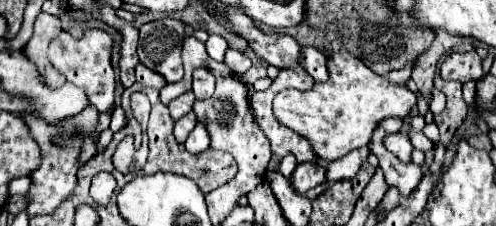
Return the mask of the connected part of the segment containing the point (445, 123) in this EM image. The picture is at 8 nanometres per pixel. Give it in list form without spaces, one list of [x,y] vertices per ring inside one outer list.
[[[439,72],[435,74],[435,88],[441,90],[447,96],[447,106],[441,114],[435,116],[435,124],[439,126],[441,132],[441,142],[447,146],[461,122],[465,120],[467,114],[467,104],[461,94],[461,82],[445,82],[441,80]]]

